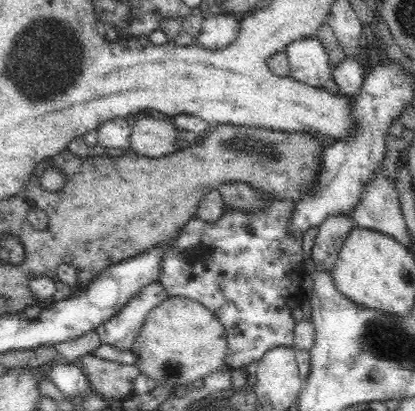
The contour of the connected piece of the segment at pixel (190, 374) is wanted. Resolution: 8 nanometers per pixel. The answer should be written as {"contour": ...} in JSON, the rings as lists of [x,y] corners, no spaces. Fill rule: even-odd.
{"contour":[[[168,297],[148,313],[131,350],[140,374],[155,379],[157,385],[189,385],[225,365],[227,337],[220,320],[201,303]]]}

